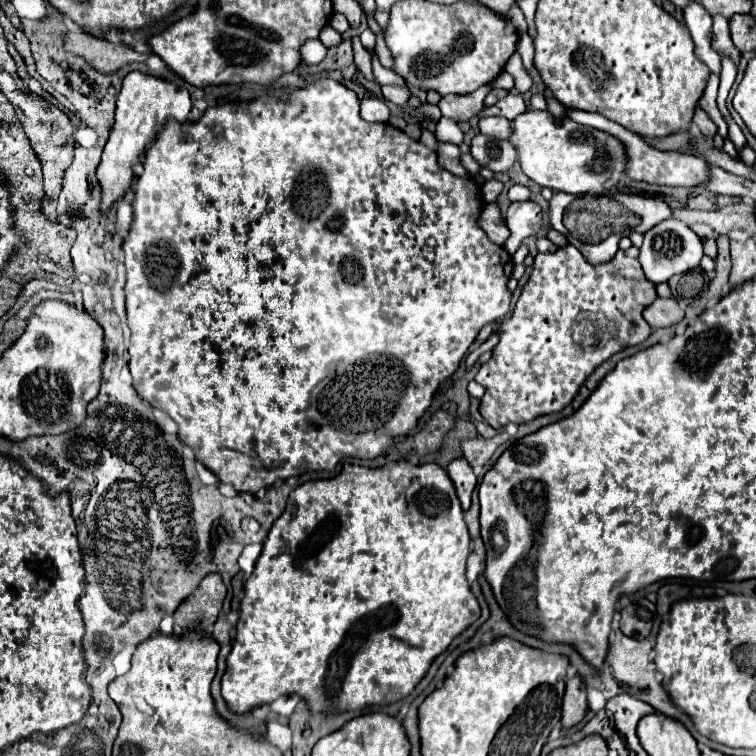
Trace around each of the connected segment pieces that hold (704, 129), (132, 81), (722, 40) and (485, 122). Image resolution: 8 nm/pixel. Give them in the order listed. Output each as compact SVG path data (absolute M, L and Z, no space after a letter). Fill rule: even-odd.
M697 106L697 108L695 108L693 124L695 124L695 128L697 128L701 134L705 134L707 138L713 138L713 136L715 136L715 132L717 132L717 126L709 120L709 116L703 112L703 108L701 108L701 106Z
M129 72L123 80L123 88L117 100L115 110L115 124L111 128L109 140L103 150L101 164L97 168L97 178L103 188L103 200L101 210L109 210L111 204L121 198L133 180L133 166L139 162L139 154L145 150L151 136L155 136L167 118L175 118L179 122L185 122L191 112L191 96L185 88L179 88L173 82L167 82L159 76L149 76L143 72Z
M713 16L713 48L717 52L727 52L735 64L739 64L739 50L729 38L729 20L725 16Z
M491 116L491 118L481 118L479 120L479 130L487 136L495 138L509 138L511 136L511 120L503 116Z

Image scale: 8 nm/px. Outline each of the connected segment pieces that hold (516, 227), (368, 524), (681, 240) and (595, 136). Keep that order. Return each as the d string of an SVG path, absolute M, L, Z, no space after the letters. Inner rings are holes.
M513 202L507 210L507 226L511 230L511 236L505 244L505 250L509 254L515 254L515 250L523 244L525 238L535 236L541 230L543 214L537 202Z
M345 462L337 476L311 480L297 486L287 498L285 512L273 522L273 528L263 544L261 556L257 558L255 570L251 578L245 582L245 596L241 600L241 618L237 622L235 644L227 658L227 672L223 674L221 680L221 692L225 702L233 712L243 714L255 706L271 704L275 698L283 694L299 694L309 702L313 712L331 712L333 708L357 710L373 704L389 704L407 696L415 688L415 684L425 676L433 658L439 656L457 634L461 634L469 624L473 624L481 616L481 606L475 594L471 592L471 586L465 576L469 552L471 552L471 536L463 520L463 510L455 486L449 474L435 462L419 464L409 472L399 470L395 474L391 474L387 466L367 468Z
M667 218L645 234L639 262L643 266L647 280L651 280L653 284L661 284L661 282L669 282L669 278L675 274L683 274L687 270L697 268L701 256L703 256L703 240L699 240L699 236L681 220Z
M527 110L513 120L513 136L509 140L519 154L523 172L539 186L547 186L551 190L567 194L607 194L619 184L621 178L625 178L627 154L623 142L615 140L615 136L611 136L609 132L591 126L581 126L573 122L569 116L555 118L549 110Z

